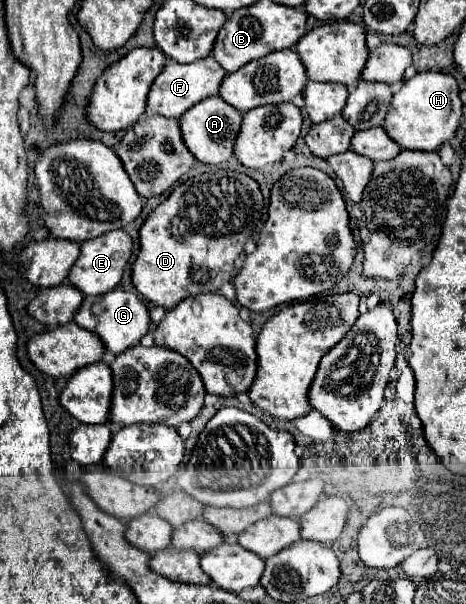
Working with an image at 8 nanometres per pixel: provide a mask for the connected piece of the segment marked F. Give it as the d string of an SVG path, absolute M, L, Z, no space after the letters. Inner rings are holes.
M213 56L203 58L201 62L191 62L191 64L179 64L169 58L165 72L161 72L155 78L153 92L147 98L147 110L159 116L167 116L167 118L181 118L197 102L219 94L225 74L227 74L225 68L219 66L219 62Z

